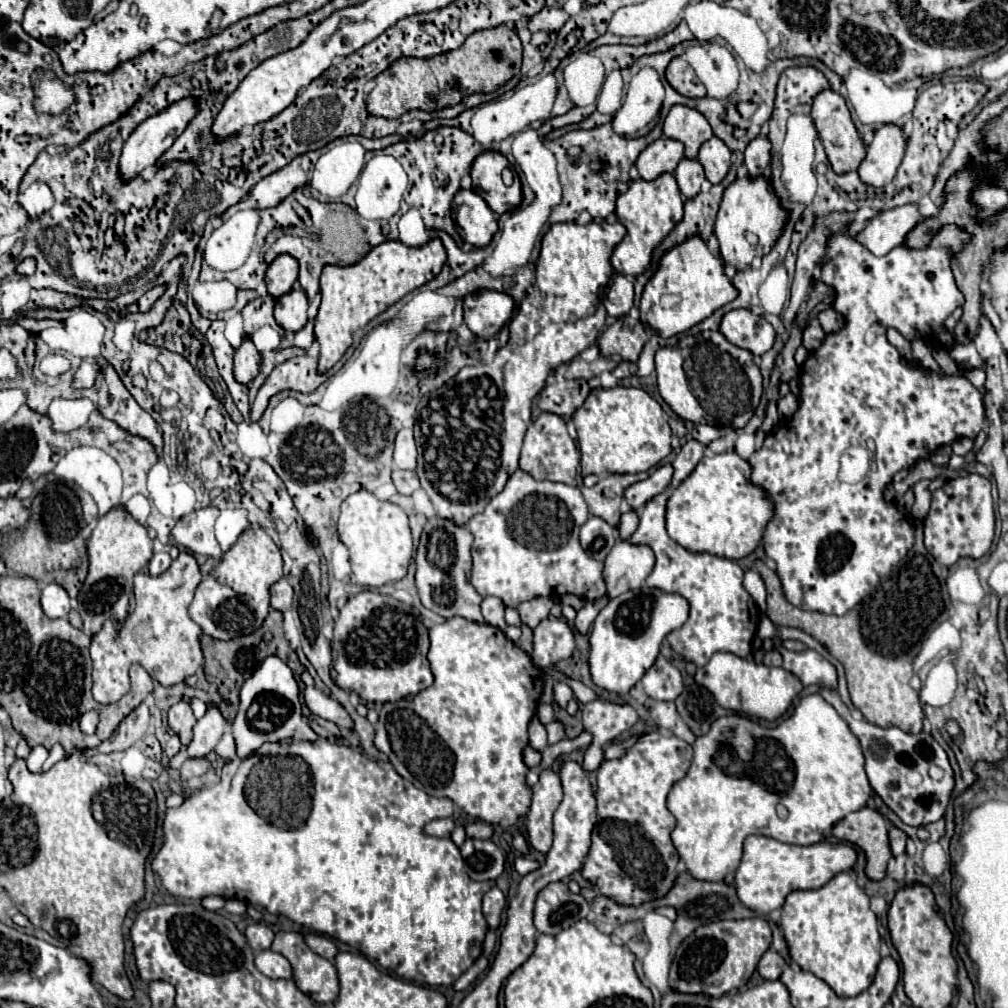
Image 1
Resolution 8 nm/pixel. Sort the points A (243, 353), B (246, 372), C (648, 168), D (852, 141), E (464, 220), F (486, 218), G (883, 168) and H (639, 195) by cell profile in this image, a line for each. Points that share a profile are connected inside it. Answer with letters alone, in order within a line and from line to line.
A B
C
D
E F
G
H

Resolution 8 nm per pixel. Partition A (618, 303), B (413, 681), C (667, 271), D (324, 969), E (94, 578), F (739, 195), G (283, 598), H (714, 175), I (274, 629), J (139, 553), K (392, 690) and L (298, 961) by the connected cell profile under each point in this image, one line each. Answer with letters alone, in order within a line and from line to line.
A
B K
C
D L
E J
F
G
H
I

